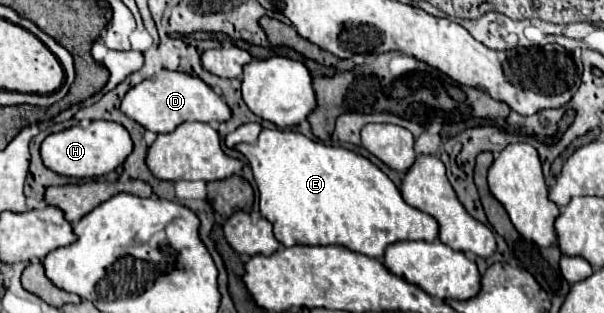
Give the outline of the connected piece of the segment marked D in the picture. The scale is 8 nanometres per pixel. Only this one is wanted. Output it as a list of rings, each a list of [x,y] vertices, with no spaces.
[[[161,70],[153,74],[151,78],[143,80],[141,84],[133,86],[121,102],[121,112],[127,118],[141,124],[143,128],[157,134],[173,132],[183,122],[219,124],[231,118],[229,106],[201,78],[185,74],[185,72],[169,72],[169,70]]]

